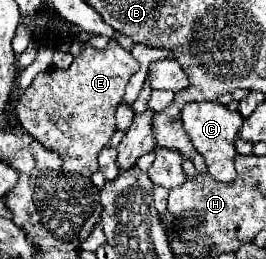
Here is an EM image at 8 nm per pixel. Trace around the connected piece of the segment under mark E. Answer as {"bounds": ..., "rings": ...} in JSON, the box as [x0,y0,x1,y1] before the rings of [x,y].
{"bounds":[17,41,139,177],"rings":[[[109,41],[103,51],[83,45],[67,71],[51,67],[33,79],[17,99],[17,119],[29,135],[63,159],[65,171],[91,177],[99,169],[99,151],[107,147],[117,131],[115,109],[123,101],[131,75],[137,71],[139,63],[117,41]]]}

